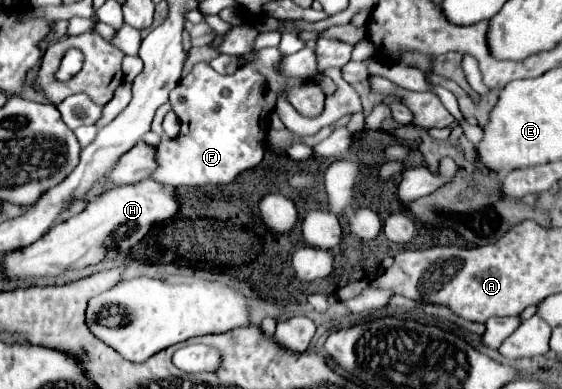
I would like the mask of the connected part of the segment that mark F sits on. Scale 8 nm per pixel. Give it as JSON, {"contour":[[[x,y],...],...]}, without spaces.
{"contour":[[[276,47],[262,49],[256,55],[258,59],[254,63],[240,67],[232,75],[220,75],[208,63],[198,63],[180,79],[170,93],[170,105],[182,127],[176,139],[156,145],[156,171],[150,175],[152,181],[168,187],[228,185],[242,171],[256,167],[265,153],[259,144],[266,137],[264,119],[273,111],[280,91],[288,91],[288,101],[304,117],[316,117],[324,111],[324,93],[316,81],[294,81],[278,75],[276,65],[282,55]]]}

